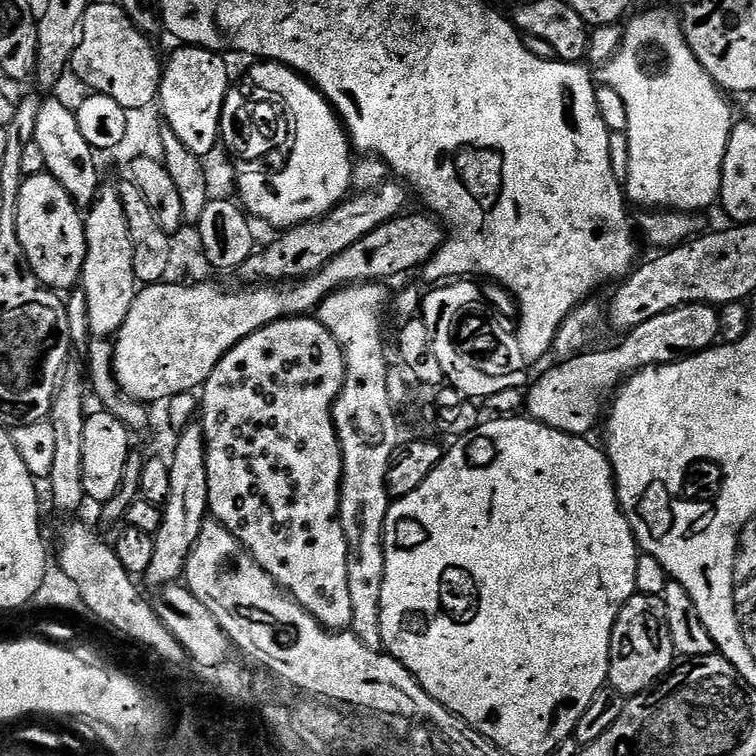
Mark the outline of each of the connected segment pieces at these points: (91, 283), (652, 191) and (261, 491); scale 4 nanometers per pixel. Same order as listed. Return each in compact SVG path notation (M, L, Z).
M101 187L100 195L87 209L84 233L86 258L82 287L86 306L90 306L90 331L96 338L112 338L126 322L126 314L130 314L130 306L138 291L130 226L126 222L126 210L122 210L119 187Z
M652 8L649 12L644 12L641 16L633 15L627 21L626 27L622 32L622 43L620 49L616 51L616 55L603 65L604 68L598 72L598 80L600 84L610 86L610 90L617 92L622 98L622 102L626 102L626 114L628 115L628 131L626 139L628 139L628 180L626 176L626 196L633 205L648 204L652 210L671 210L674 212L691 212L693 214L703 213L703 208L708 208L711 204L715 205L720 199L720 183L722 182L722 162L726 154L726 146L728 139L732 133L732 125L734 117L728 109L725 93L710 78L710 74L702 66L702 62L698 62L698 58L694 58L694 54L690 50L690 46L684 37L684 26L679 15L676 16L668 8Z
M311 315L289 316L287 320L279 320L268 324L262 330L242 338L228 353L214 366L210 378L202 385L202 427L204 430L204 441L208 447L206 458L206 470L210 490L208 491L208 510L211 519L217 520L238 542L246 552L252 555L274 578L274 582L287 595L291 596L296 603L301 604L323 628L333 632L342 632L351 629L352 611L350 610L350 582L348 581L348 547L346 546L346 534L342 530L340 521L340 479L342 470L342 450L340 439L334 426L332 408L336 404L338 394L344 385L344 352L340 343L332 337L330 330L322 326L318 318Z

